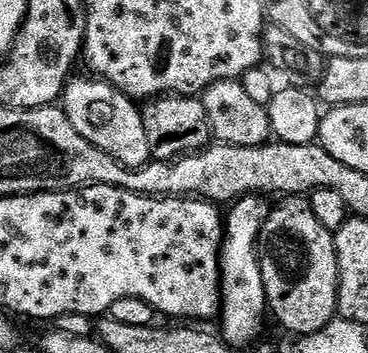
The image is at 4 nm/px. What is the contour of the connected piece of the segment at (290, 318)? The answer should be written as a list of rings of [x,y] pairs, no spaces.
[[[304,195],[287,196],[280,201],[282,204],[274,203],[269,209],[269,217],[267,222],[261,225],[261,234],[257,237],[257,256],[261,259],[261,273],[263,274],[263,286],[265,287],[265,299],[267,301],[268,311],[286,328],[287,331],[293,332],[294,337],[310,336],[319,330],[323,330],[323,326],[327,326],[337,316],[337,287],[339,286],[339,266],[337,265],[337,251],[333,245],[333,233],[326,230],[323,222],[319,222],[319,218],[315,218],[315,214],[311,210],[308,199]]]

